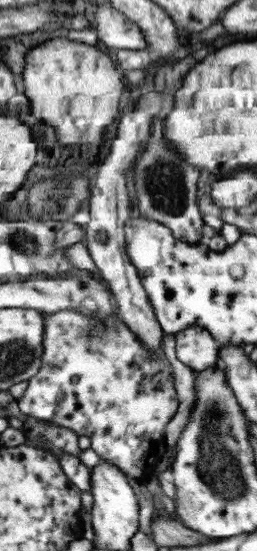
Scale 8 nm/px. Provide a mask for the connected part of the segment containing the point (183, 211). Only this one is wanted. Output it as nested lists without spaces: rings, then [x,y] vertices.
[[[166,137],[152,141],[146,147],[144,155],[138,159],[134,169],[142,216],[167,225],[177,238],[188,243],[200,243],[204,229],[203,213],[198,207],[198,179],[201,170],[198,171],[198,167],[178,157],[178,153],[170,147]]]

